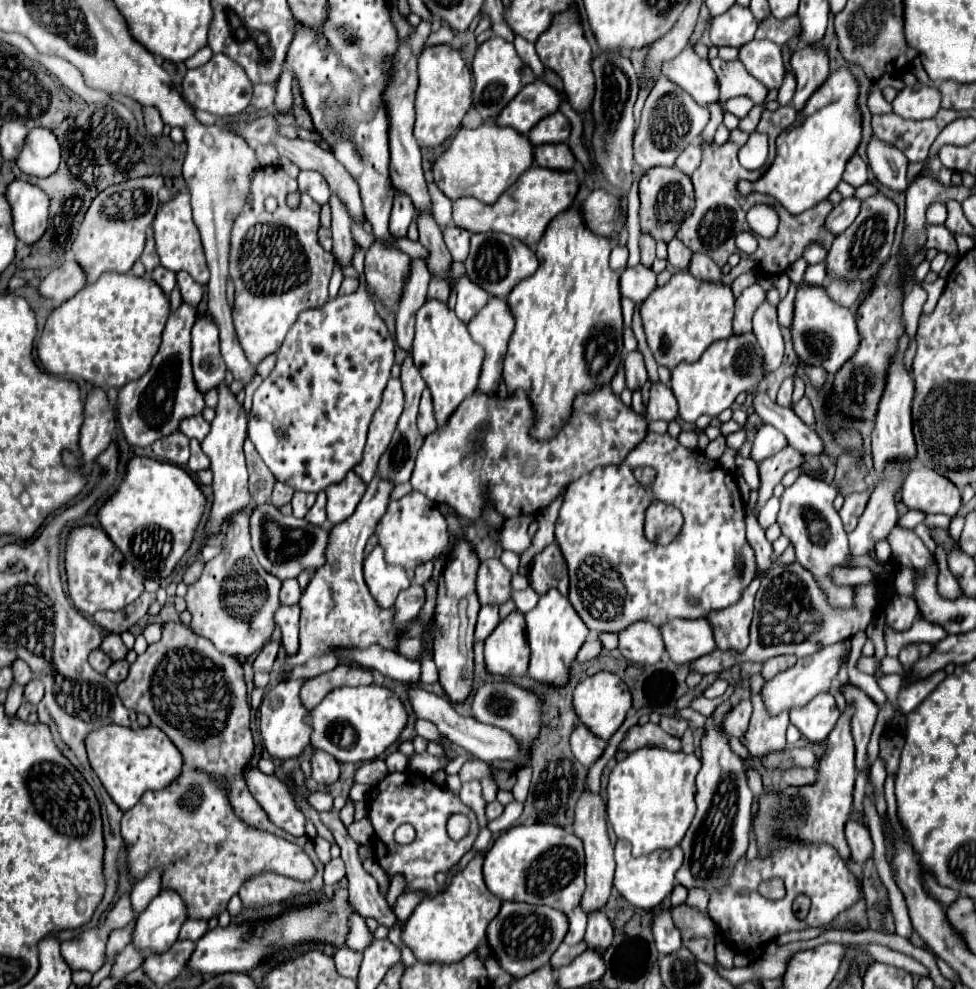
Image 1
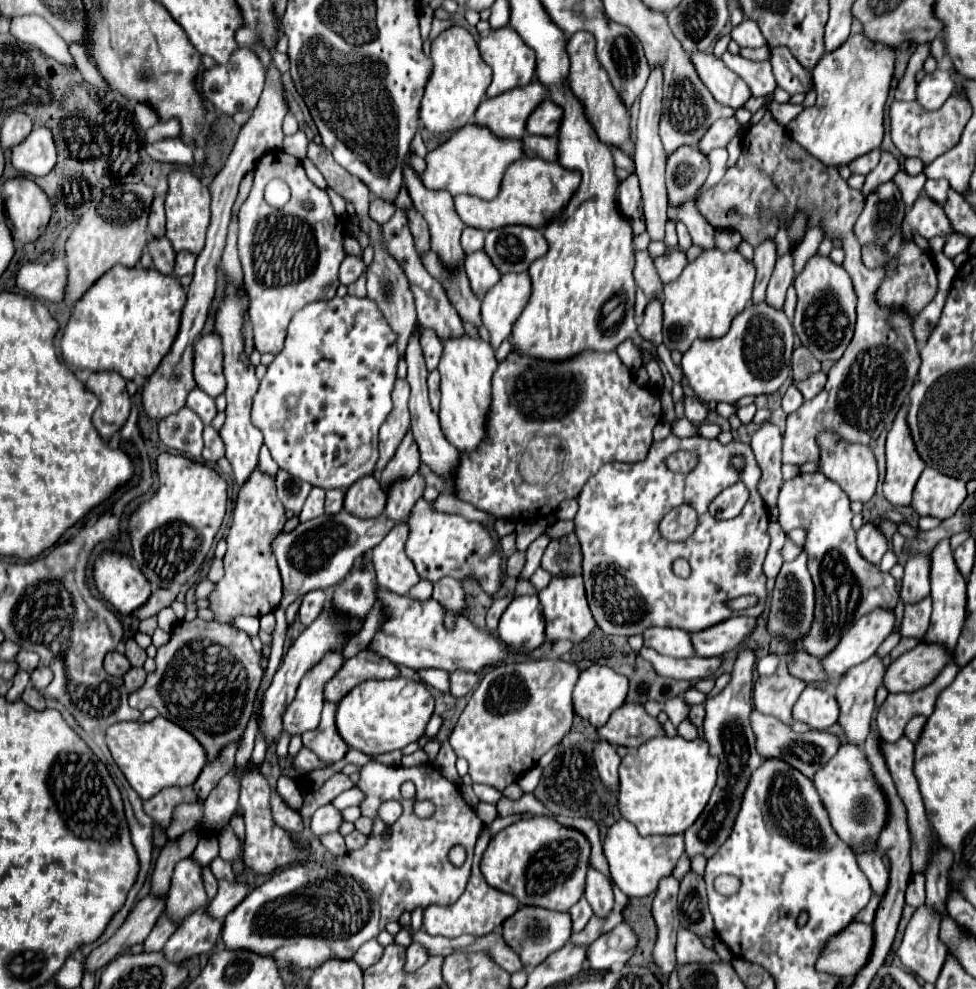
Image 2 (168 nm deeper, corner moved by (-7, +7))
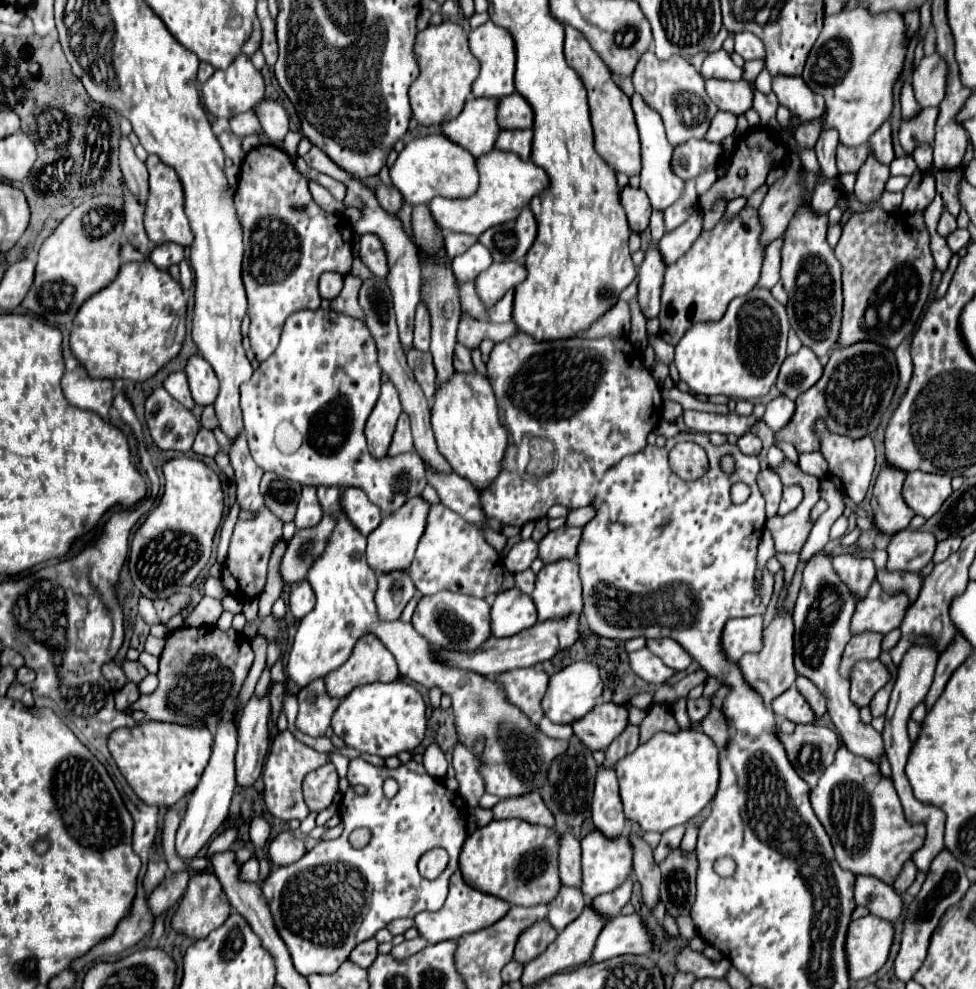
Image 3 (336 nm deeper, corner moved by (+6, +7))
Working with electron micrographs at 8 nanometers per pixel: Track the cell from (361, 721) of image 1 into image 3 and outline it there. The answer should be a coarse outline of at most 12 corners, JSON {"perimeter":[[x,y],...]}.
{"perimeter":[[404,681],[370,683],[342,699],[332,729],[380,757],[412,751],[426,703]]}

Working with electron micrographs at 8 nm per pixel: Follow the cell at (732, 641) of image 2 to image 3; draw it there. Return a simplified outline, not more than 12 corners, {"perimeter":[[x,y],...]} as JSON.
{"perimeter":[[762,615],[732,619],[722,645],[732,661],[762,649]]}

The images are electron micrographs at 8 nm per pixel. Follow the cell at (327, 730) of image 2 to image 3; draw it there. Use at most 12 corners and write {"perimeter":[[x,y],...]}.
{"perimeter":[[324,677],[298,693],[296,727],[322,737],[340,701]]}

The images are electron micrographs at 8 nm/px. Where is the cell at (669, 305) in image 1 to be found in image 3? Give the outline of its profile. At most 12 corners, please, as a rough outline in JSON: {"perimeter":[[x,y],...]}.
{"perimeter":[[758,209],[668,265],[658,333],[676,345],[758,283]]}

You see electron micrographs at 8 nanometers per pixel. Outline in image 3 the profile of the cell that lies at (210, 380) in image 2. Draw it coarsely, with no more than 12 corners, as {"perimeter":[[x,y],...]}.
{"perimeter":[[200,357],[186,365],[196,405],[212,405],[218,381]]}

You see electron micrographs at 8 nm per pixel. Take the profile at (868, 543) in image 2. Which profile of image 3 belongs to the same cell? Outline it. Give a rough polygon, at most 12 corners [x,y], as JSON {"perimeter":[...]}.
{"perimeter":[[850,553],[832,559],[840,581],[864,599],[876,569],[872,559]]}

